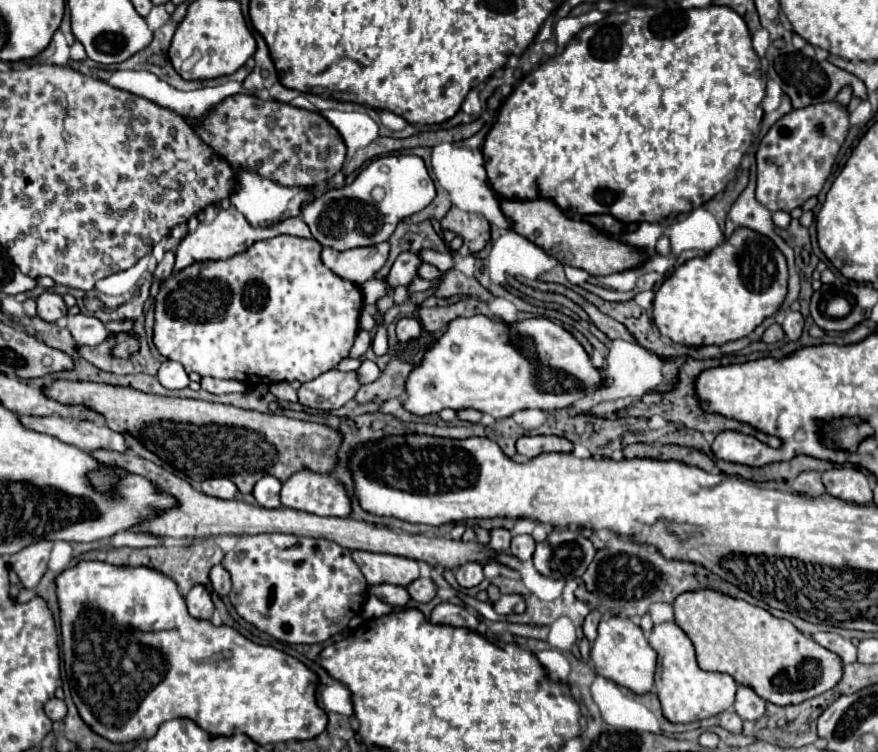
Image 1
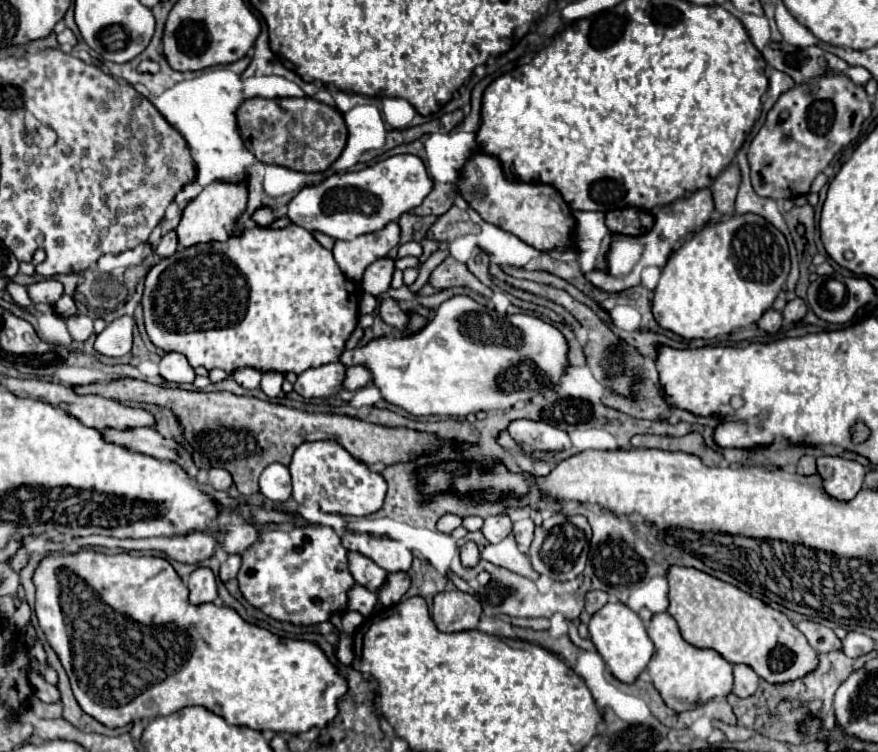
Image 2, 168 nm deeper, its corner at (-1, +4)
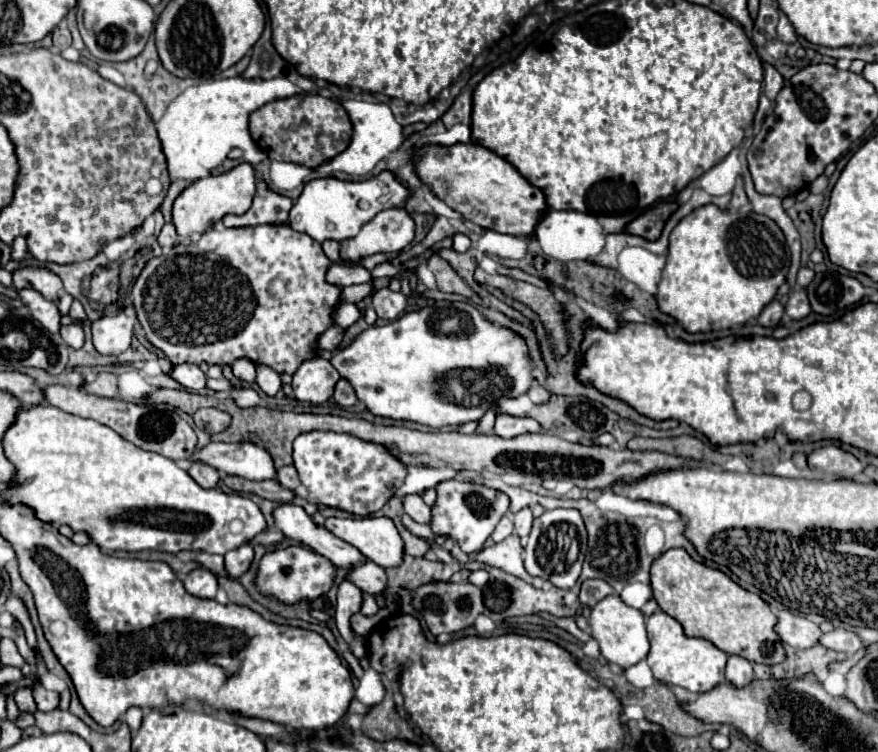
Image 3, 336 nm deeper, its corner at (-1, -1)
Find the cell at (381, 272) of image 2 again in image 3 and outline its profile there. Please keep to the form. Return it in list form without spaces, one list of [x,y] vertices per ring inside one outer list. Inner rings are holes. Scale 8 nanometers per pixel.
[[[334,263],[330,269],[328,269],[328,275],[326,279],[334,285],[340,285],[340,287],[346,287],[346,285],[356,285],[356,283],[366,283],[372,279],[372,273],[366,269],[366,267],[360,267],[360,265],[338,265]]]

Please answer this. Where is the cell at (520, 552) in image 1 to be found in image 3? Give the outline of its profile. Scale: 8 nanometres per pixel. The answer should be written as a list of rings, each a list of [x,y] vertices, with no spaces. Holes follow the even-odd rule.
[[[522,509],[522,511],[518,511],[514,515],[514,531],[516,531],[516,535],[520,535],[522,541],[528,537],[530,527],[532,527],[532,521],[534,521],[534,517],[532,517],[532,511],[530,509]]]

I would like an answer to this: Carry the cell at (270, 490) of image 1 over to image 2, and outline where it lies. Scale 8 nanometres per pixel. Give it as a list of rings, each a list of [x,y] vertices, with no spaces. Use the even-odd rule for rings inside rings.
[[[270,464],[260,476],[260,492],[272,502],[286,502],[292,494],[290,468],[284,464]]]

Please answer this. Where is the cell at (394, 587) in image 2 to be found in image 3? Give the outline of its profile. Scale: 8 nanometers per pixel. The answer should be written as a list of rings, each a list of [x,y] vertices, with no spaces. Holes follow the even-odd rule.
[[[368,561],[366,565],[350,571],[348,579],[356,587],[360,587],[364,593],[372,595],[380,608],[385,607],[385,598],[382,593],[388,589],[388,577],[386,577],[386,571],[380,565]]]

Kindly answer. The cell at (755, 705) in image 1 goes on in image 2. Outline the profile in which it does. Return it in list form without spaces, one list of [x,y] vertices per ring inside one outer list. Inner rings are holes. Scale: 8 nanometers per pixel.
[[[732,664],[734,666],[734,694],[746,698],[754,694],[758,688],[758,674],[748,664]]]

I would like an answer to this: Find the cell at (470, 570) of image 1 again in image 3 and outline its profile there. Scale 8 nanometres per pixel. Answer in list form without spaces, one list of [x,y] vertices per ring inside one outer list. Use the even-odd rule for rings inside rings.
[[[442,481],[436,487],[438,499],[432,509],[432,531],[434,533],[448,533],[452,539],[458,541],[464,553],[476,553],[484,547],[484,541],[492,535],[500,517],[508,511],[508,497],[500,491],[476,485],[476,483],[460,483],[460,481]]]

